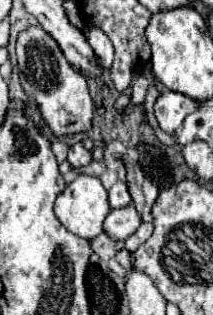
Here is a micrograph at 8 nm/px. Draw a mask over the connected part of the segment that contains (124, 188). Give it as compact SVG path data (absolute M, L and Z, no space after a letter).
M116 182L110 190L108 190L108 200L112 208L122 208L126 204L132 202L130 192L128 192L128 184L126 182Z

